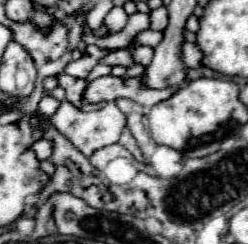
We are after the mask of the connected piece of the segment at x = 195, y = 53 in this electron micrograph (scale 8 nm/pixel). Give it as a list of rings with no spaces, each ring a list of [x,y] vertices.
[[[190,42],[182,44],[182,62],[186,68],[198,68],[200,58],[202,58],[202,52],[194,44],[190,44]]]

